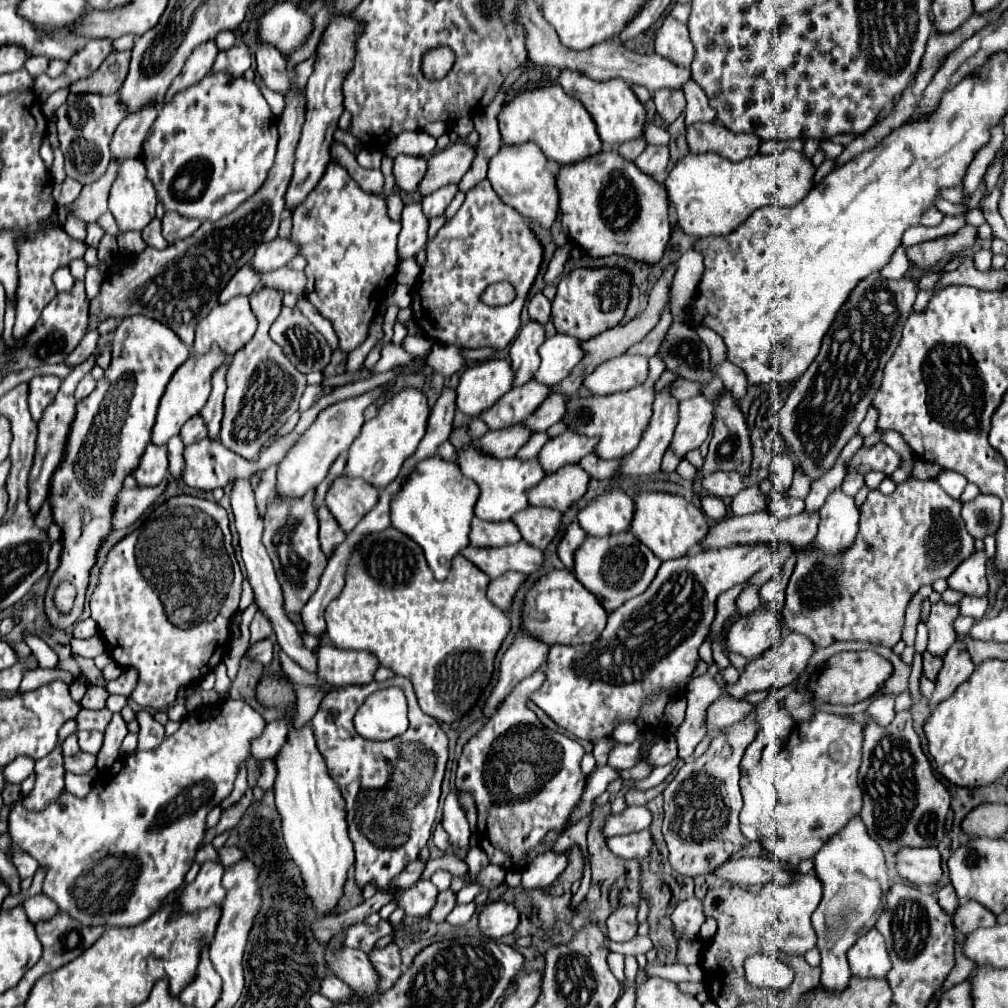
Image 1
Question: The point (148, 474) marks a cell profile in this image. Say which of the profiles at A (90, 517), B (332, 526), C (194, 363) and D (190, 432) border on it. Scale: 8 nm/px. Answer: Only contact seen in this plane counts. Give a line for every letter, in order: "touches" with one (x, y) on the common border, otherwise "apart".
A: touches (140, 458)
B: apart
C: touches (157, 444)
D: apart

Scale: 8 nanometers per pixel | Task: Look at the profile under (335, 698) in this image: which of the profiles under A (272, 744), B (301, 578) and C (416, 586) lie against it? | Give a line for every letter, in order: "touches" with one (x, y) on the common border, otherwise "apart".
A: apart
B: apart
C: touches (417, 698)

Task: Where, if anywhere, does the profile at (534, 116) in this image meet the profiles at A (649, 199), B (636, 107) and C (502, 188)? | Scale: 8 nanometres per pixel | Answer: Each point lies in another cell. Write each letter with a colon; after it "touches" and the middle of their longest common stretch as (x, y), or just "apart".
A: touches (581, 160)
B: touches (585, 110)
C: touches (525, 143)

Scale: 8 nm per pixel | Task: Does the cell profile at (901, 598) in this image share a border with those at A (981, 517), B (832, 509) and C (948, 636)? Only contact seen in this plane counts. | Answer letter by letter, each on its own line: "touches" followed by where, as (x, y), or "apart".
A: touches (965, 523)
B: touches (849, 545)
C: apart

